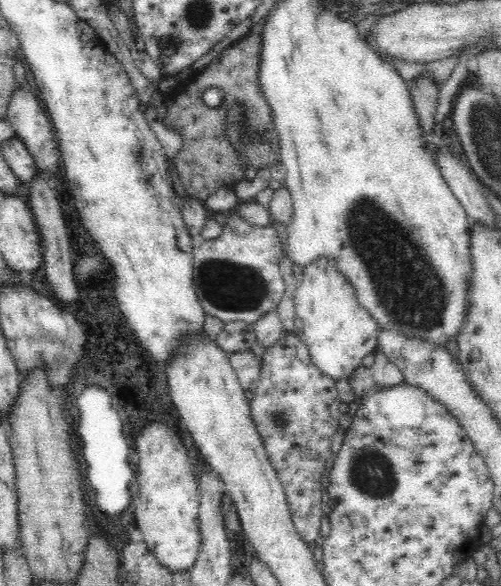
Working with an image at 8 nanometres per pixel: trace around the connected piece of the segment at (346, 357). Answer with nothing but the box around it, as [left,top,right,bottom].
[294,257,381,379]

